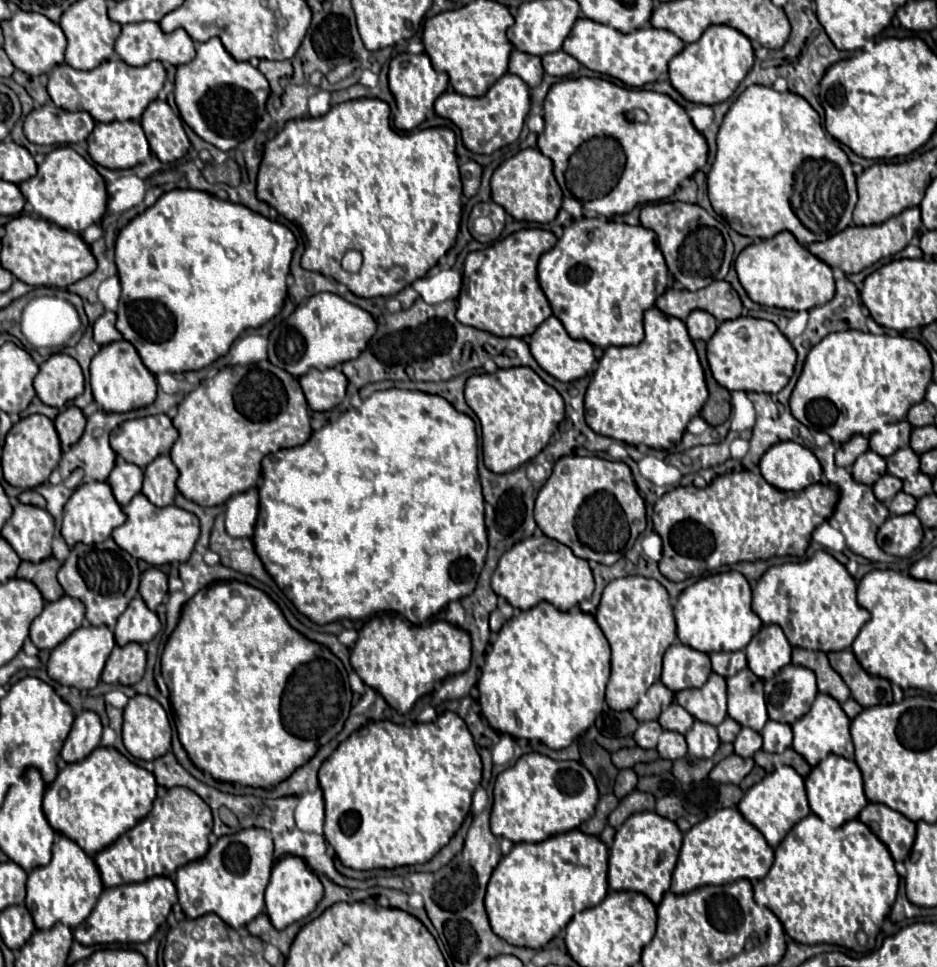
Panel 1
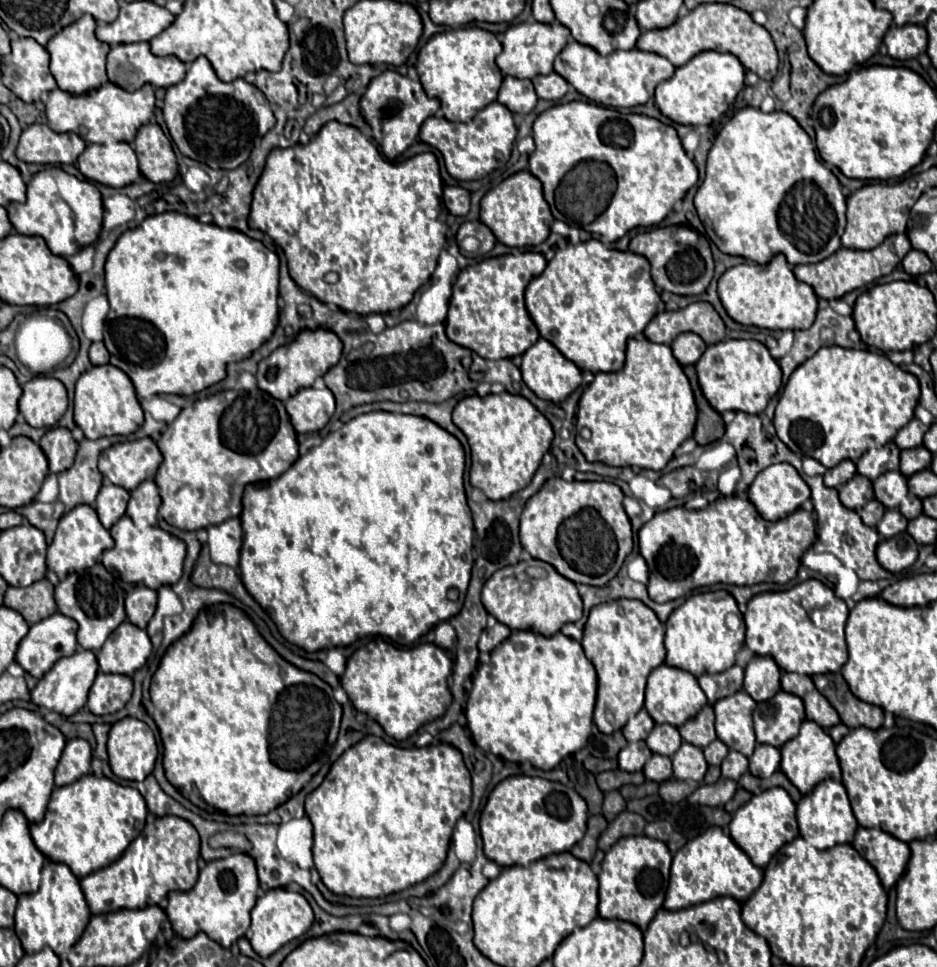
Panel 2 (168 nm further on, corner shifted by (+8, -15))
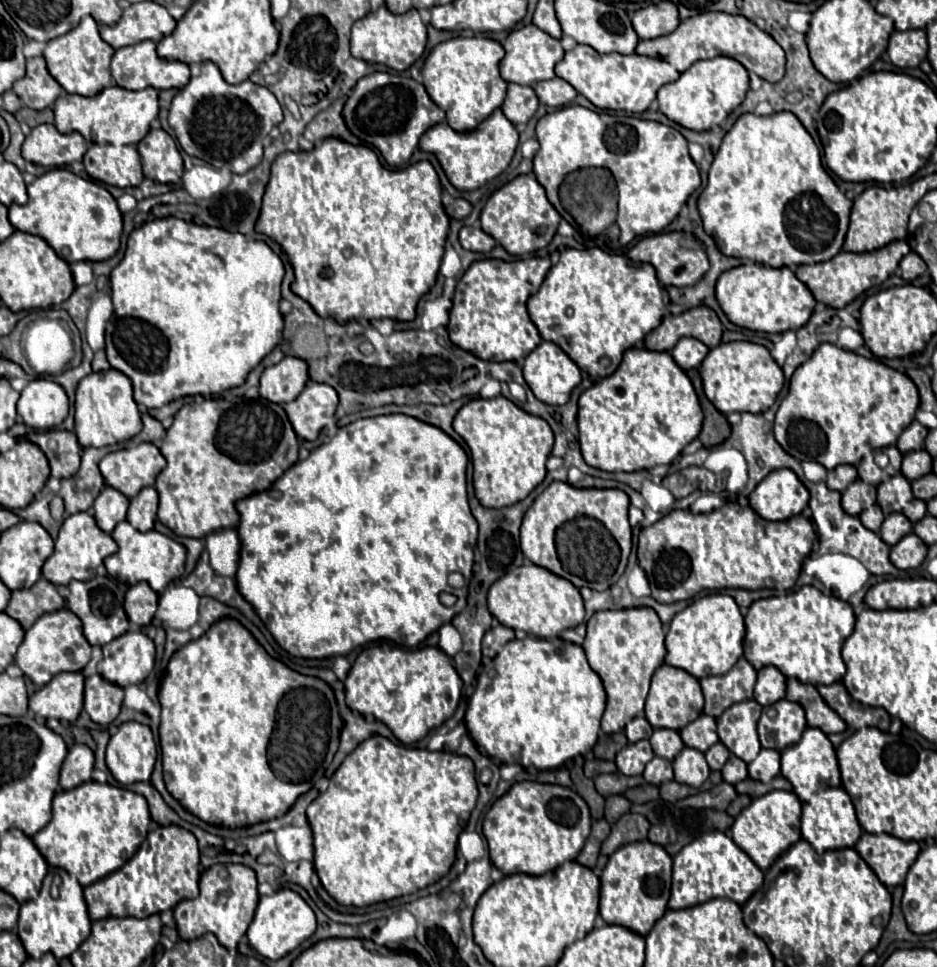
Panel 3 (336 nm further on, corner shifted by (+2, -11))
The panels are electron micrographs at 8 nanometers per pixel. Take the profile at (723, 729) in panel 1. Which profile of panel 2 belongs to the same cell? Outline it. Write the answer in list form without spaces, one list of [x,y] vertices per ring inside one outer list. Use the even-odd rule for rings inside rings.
[[[714,740],[712,744],[708,744],[708,746],[704,748],[704,758],[706,758],[706,762],[708,762],[710,766],[720,766],[720,762],[724,760],[726,754],[728,754],[728,748],[726,748],[726,744],[720,742],[720,740]]]

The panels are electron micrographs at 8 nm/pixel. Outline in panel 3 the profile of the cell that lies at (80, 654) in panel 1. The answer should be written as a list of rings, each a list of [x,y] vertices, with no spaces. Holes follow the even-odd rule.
[[[60,672],[30,698],[30,710],[40,718],[74,722],[84,704],[84,672]]]

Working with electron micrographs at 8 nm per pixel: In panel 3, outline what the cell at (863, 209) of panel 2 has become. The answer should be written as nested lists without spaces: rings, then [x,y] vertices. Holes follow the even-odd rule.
[[[870,186],[866,188],[852,206],[850,214],[850,228],[844,240],[846,252],[872,252],[878,250],[894,240],[904,240],[908,232],[908,218],[910,218],[910,206],[908,206],[910,190],[906,186]]]

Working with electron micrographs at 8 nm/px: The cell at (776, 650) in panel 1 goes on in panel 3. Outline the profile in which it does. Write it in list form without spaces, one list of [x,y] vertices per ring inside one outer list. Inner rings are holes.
[[[766,666],[762,670],[758,670],[758,680],[754,686],[754,700],[758,700],[758,704],[768,706],[774,704],[776,700],[782,700],[786,692],[786,676],[774,668],[774,666]]]

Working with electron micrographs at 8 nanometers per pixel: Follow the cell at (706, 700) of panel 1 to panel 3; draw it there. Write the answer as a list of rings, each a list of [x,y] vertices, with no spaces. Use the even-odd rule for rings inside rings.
[[[702,714],[698,720],[690,722],[686,728],[682,728],[680,736],[682,736],[686,746],[706,752],[712,744],[718,742],[716,720],[712,716],[708,716],[708,714]]]

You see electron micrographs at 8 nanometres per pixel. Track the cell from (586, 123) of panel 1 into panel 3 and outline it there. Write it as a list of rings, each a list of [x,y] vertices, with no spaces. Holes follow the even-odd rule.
[[[564,106],[546,114],[536,124],[540,150],[534,156],[536,180],[544,186],[552,206],[564,216],[558,188],[566,174],[578,168],[606,168],[618,186],[618,218],[620,230],[614,246],[624,247],[636,236],[662,232],[680,212],[688,196],[700,186],[700,170],[688,154],[686,138],[666,124],[642,120],[630,114],[598,114],[584,106]]]

